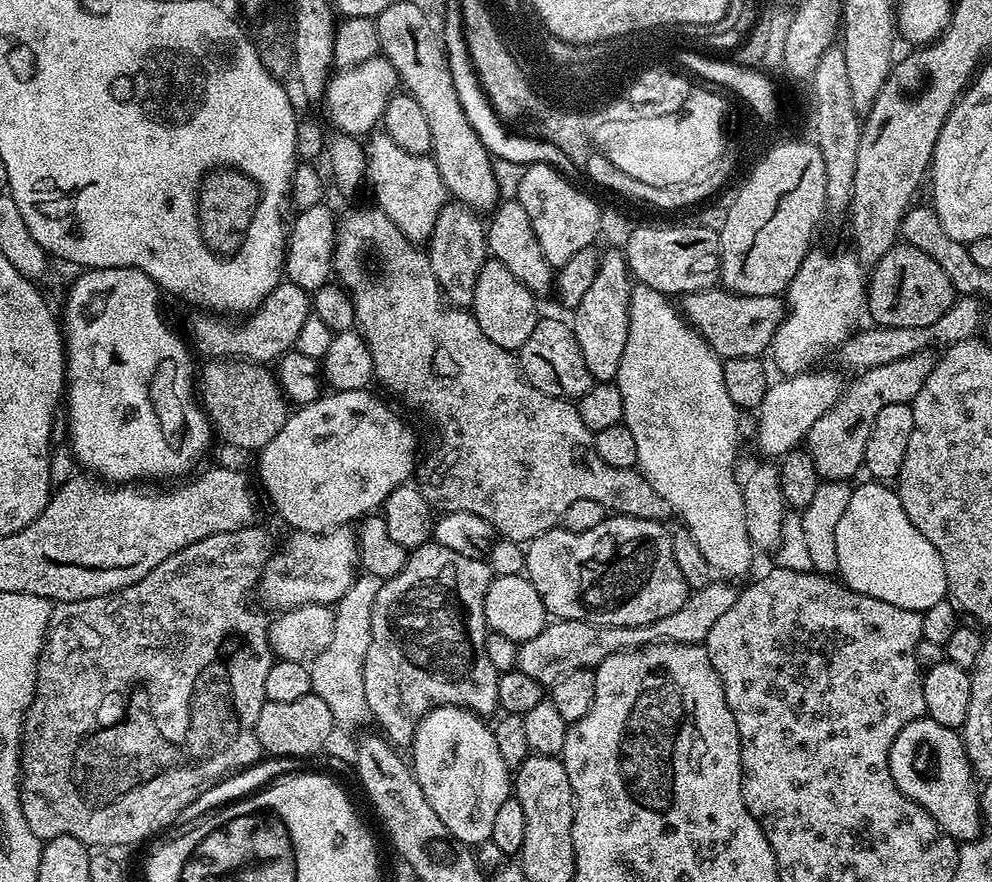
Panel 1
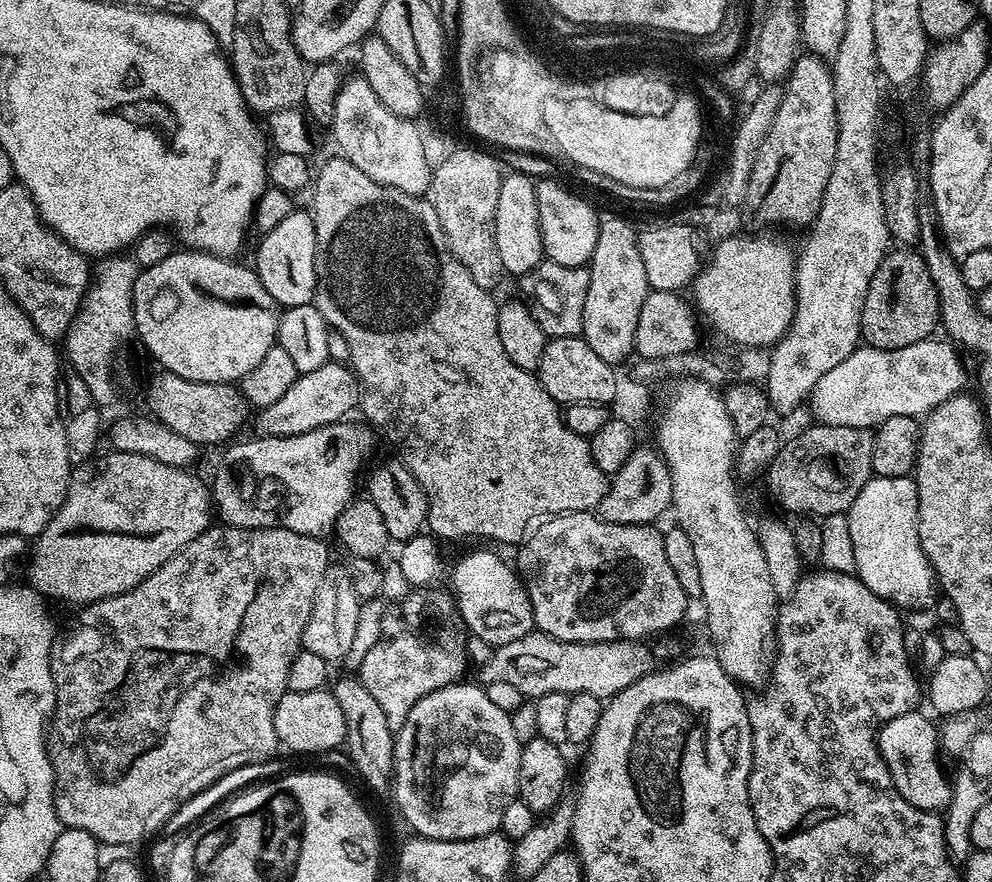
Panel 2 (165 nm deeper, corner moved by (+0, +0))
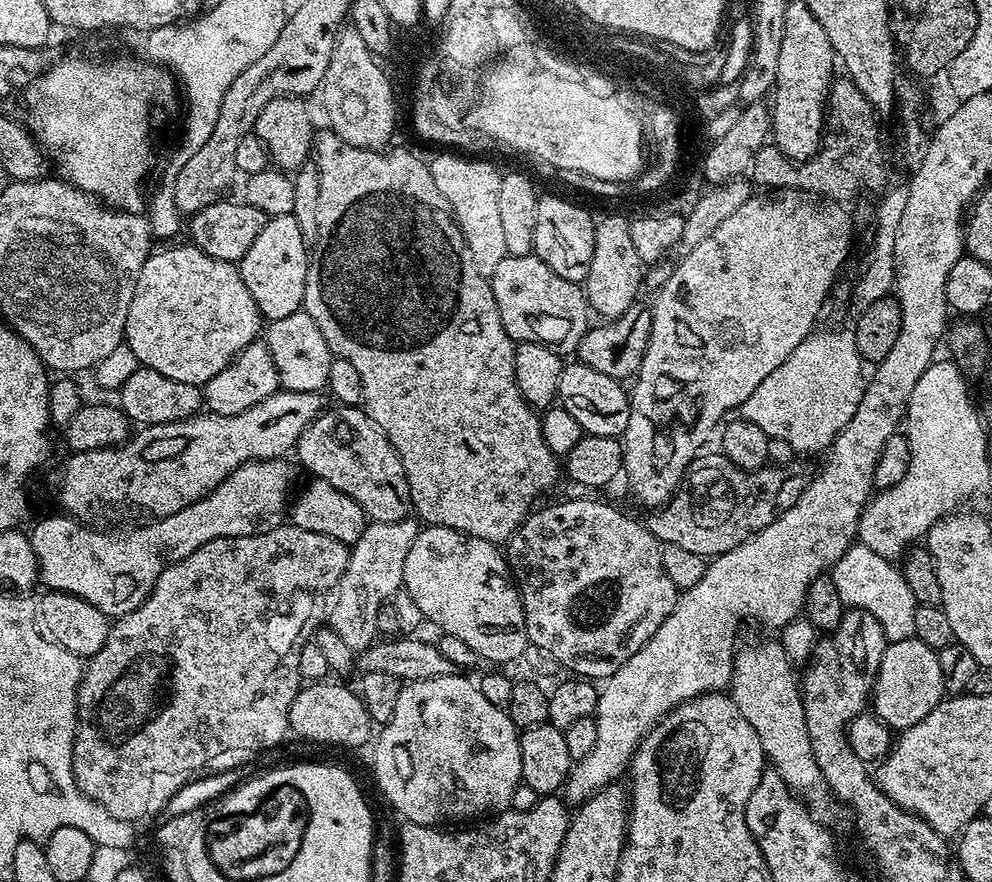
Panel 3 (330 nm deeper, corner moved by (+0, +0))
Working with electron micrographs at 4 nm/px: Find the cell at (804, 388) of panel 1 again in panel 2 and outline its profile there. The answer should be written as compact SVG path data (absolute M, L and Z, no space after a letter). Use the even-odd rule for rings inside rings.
M936 339L914 342L901 349L857 347L813 386L810 403L815 419L830 426L875 429L886 418L927 416L943 400L959 393L964 380L964 364L956 353L957 345Z

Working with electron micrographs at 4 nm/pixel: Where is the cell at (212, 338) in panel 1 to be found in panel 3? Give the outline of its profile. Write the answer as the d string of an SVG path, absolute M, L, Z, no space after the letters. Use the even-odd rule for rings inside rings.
M188 242L181 248L166 247L170 246L162 247L161 252L153 251L138 274L124 327L126 346L134 350L143 367L158 370L158 374L166 374L166 378L174 378L174 382L203 386L214 374L226 370L229 362L261 335L262 317L233 261L210 258Z

